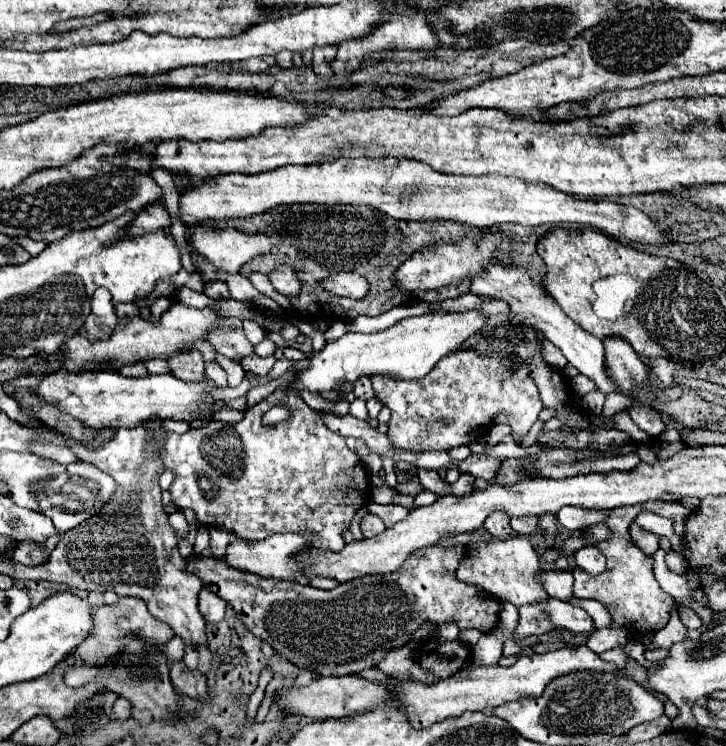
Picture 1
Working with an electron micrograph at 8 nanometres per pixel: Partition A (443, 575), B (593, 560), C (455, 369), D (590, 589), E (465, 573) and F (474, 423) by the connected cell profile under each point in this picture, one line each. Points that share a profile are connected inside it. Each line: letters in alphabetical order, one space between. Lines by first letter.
A
B
C F
D
E

